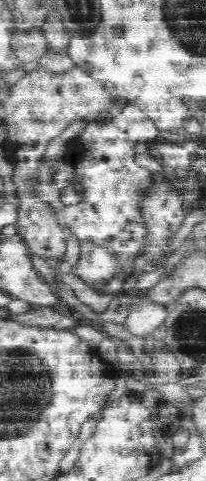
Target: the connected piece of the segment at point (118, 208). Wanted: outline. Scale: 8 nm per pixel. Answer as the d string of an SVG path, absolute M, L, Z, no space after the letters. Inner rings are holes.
M126 100L121 105L123 111L111 121L89 121L79 137L65 143L65 151L57 151L57 155L41 155L33 179L29 178L26 187L26 195L32 195L32 199L50 211L62 235L75 237L80 248L85 245L100 247L112 255L114 272L103 290L119 293L138 268L141 253L149 245L143 199L157 191L163 176L163 173L146 169L135 151L139 143L149 143L151 139L158 141L156 125L141 111L139 104ZM67 185L87 185L89 191L85 203L63 205L59 190Z

